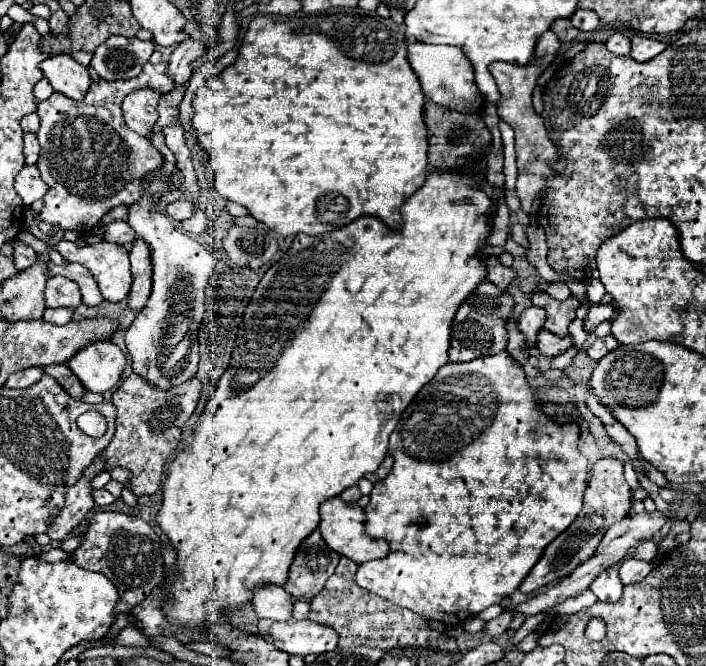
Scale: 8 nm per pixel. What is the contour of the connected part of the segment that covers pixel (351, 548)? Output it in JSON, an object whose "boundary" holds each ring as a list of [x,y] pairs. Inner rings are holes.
{"boundary":[[[331,497],[323,501],[321,505],[321,523],[319,531],[325,539],[325,543],[337,551],[339,555],[345,555],[353,559],[355,563],[365,563],[371,559],[381,559],[389,553],[389,543],[385,539],[373,539],[363,529],[363,509],[359,505],[349,505],[339,497]]]}

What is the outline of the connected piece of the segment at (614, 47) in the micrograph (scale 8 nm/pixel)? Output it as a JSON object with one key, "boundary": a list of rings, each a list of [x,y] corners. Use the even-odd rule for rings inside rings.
{"boundary":[[[615,31],[605,45],[615,55],[629,55],[629,35],[623,31]]]}

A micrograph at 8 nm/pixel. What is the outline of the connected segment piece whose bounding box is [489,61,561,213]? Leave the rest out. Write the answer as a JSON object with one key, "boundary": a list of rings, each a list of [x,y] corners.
{"boundary":[[[497,61],[497,63],[489,65],[489,71],[495,77],[497,87],[501,91],[501,101],[497,105],[497,113],[515,131],[517,169],[519,169],[517,197],[520,199],[523,211],[531,213],[533,199],[539,197],[545,191],[547,179],[557,175],[551,165],[561,161],[561,153],[559,153],[557,145],[547,135],[547,127],[545,127],[543,117],[539,113],[535,113],[533,103],[531,103],[531,93],[533,93],[533,87],[537,83],[537,77],[543,73],[543,67],[537,67],[533,63],[527,65],[527,67],[519,67],[519,65],[513,65],[513,63],[499,63]]]}

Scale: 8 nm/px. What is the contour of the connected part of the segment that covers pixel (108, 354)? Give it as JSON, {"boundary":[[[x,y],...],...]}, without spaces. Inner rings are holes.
{"boundary":[[[95,341],[77,351],[67,365],[87,391],[105,393],[119,383],[127,361],[113,341]]]}

